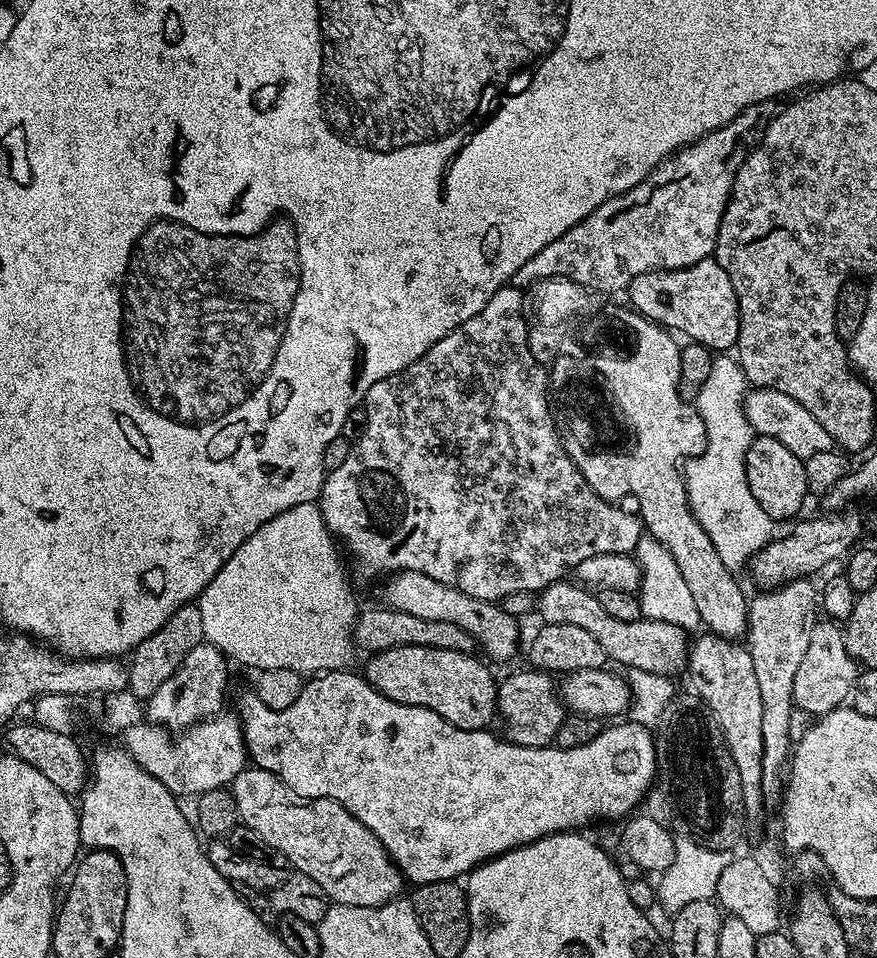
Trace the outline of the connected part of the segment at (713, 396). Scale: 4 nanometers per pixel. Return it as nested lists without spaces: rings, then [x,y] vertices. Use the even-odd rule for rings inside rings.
[[[720,354],[713,359],[710,374],[696,395],[694,407],[706,426],[706,446],[701,456],[691,457],[683,465],[682,475],[688,491],[688,505],[702,530],[710,534],[718,558],[722,558],[728,568],[739,570],[751,561],[758,546],[773,539],[774,522],[766,510],[758,506],[758,498],[750,494],[744,465],[744,455],[754,439],[754,431],[744,413],[744,397],[750,385],[739,359],[728,355],[732,354]]]

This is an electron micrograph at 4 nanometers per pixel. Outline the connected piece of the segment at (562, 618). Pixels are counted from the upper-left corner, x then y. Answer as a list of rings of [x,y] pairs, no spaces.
[[[555,580],[538,593],[538,616],[541,616],[544,624],[569,624],[586,630],[586,634],[590,634],[598,642],[601,653],[607,659],[609,656],[610,659],[625,664],[625,669],[637,668],[669,677],[674,672],[685,671],[690,653],[690,636],[687,631],[670,622],[647,618],[622,622],[602,610],[600,597],[595,591],[569,580]]]

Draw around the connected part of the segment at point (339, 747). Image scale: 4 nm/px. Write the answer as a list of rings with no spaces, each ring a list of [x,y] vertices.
[[[329,670],[313,675],[303,685],[297,701],[288,709],[268,709],[255,694],[244,696],[240,700],[238,719],[244,730],[244,746],[247,755],[255,767],[279,776],[293,796],[299,796],[305,800],[333,800],[346,810],[350,810],[380,839],[382,846],[396,863],[396,867],[403,872],[405,881],[412,883],[413,880],[413,885],[416,886],[443,880],[456,880],[484,861],[500,856],[503,852],[520,848],[523,844],[533,844],[534,841],[541,840],[543,836],[550,836],[554,832],[583,829],[583,824],[588,824],[591,820],[616,822],[619,816],[624,818],[637,811],[636,803],[639,805],[645,799],[649,788],[657,778],[656,741],[653,733],[641,723],[627,722],[628,724],[616,724],[613,728],[601,727],[593,740],[573,748],[555,746],[527,748],[521,744],[512,744],[507,738],[495,740],[490,734],[491,731],[488,730],[479,732],[462,730],[446,722],[446,718],[434,714],[434,710],[429,708],[394,702],[383,696],[381,692],[377,692],[376,687],[369,684],[363,675],[355,676],[352,670]]]

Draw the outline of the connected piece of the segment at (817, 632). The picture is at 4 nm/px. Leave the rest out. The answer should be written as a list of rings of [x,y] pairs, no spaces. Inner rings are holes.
[[[828,618],[819,619],[811,630],[810,643],[794,678],[793,705],[813,716],[832,712],[851,697],[857,677],[858,665],[848,652],[841,625]]]

